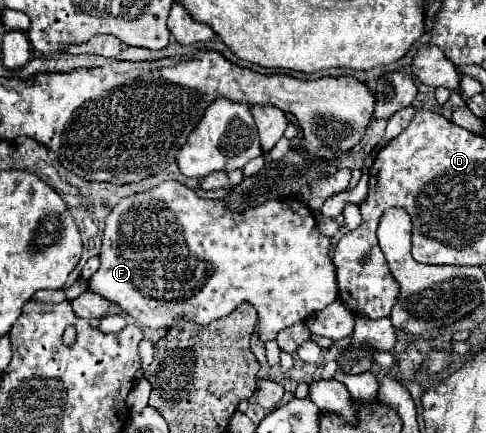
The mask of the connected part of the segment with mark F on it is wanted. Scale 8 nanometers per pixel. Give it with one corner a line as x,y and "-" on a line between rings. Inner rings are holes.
168,179
168,181
162,181
160,185
156,185
150,191
136,193
130,199
122,199
112,209
112,213
106,217
102,251
100,251
100,269
92,275
92,279
88,281
88,287
90,287
90,291
106,297
108,301
118,303
124,313
138,319
142,325
146,325
150,329
170,329
172,323
176,323
178,319
186,319
186,321
192,321
196,325
208,325
212,321
232,313
242,301
248,301
258,311
258,329
256,329
258,341
266,343
266,341
276,339
276,335
282,329
292,327
298,321
310,319
312,315
316,315
318,311
322,311
324,307
328,307
330,303
334,303
338,299
336,269
334,269
334,263
332,263
332,257
330,257
330,249
332,249
332,239
318,231
316,217
310,213
310,209
298,197
294,197
292,201
266,201
264,205
256,205
256,209
246,209
246,213
232,213
232,209
228,209
228,205
224,205
222,201
202,199
190,187

